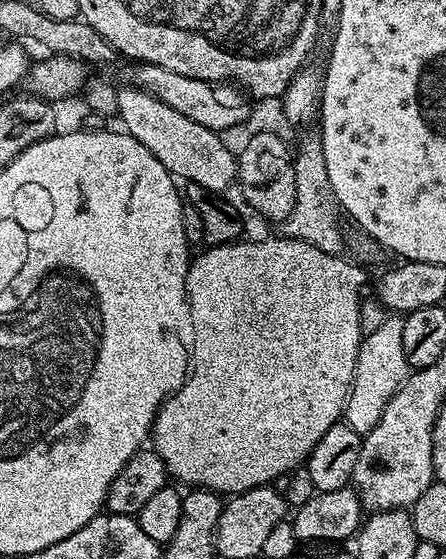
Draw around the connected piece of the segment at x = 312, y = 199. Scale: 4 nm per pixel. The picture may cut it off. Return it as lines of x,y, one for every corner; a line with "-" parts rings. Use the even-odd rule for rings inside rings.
320,133
305,135
298,148
295,148
296,198
295,206
287,218
278,221
277,230
290,240
306,241
324,253
338,255
343,249
343,234
339,224
339,212
332,199
330,179
327,178
327,164
323,157

